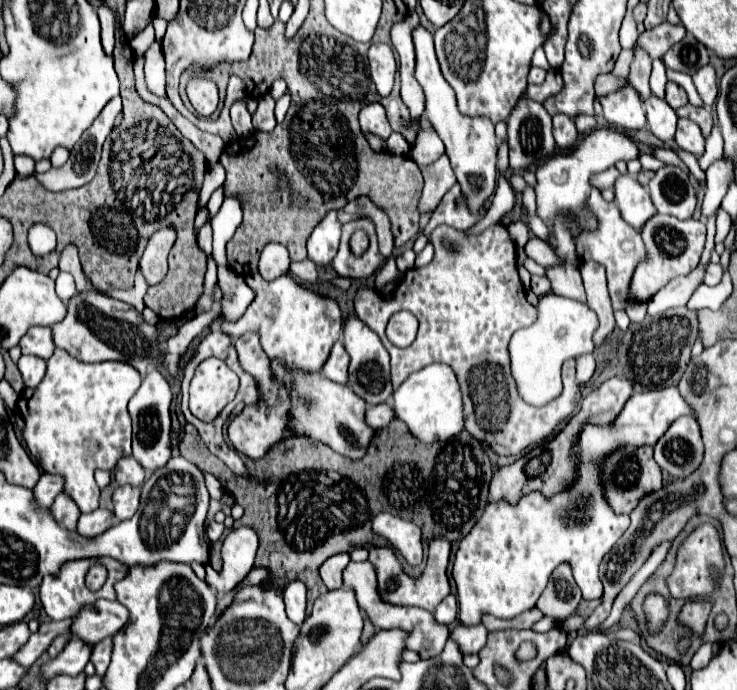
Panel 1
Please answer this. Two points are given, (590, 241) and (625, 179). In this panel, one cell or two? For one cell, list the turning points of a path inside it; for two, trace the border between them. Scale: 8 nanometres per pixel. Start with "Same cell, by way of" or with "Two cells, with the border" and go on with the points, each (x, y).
Two cells, with the border (614, 201), (618, 205), (622, 218), (624, 218), (624, 220), (628, 224), (631, 224), (637, 231), (639, 231)

